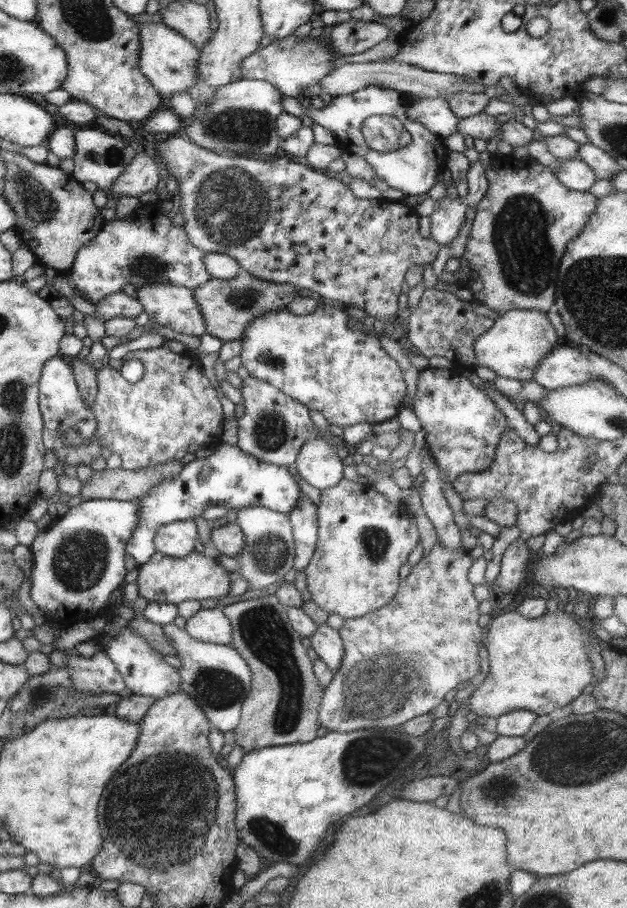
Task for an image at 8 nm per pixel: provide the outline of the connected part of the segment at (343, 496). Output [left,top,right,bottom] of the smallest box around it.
[303,478,419,619]

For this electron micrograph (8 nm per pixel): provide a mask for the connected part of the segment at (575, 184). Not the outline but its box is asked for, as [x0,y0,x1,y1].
[552,158,596,191]

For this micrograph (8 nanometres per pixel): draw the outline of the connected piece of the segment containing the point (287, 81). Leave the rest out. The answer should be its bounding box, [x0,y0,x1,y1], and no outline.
[239,34,334,99]

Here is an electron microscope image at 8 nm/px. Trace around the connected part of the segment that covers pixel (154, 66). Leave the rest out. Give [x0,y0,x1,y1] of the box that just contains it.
[138,22,198,98]

